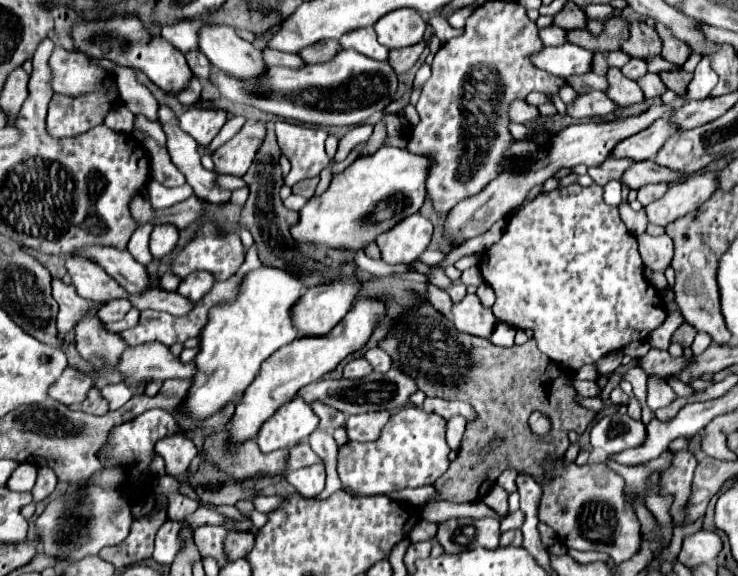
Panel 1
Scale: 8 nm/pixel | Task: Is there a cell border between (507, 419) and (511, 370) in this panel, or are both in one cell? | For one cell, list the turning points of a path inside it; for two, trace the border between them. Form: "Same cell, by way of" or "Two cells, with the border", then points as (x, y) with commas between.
Same cell, by way of (518, 380)

